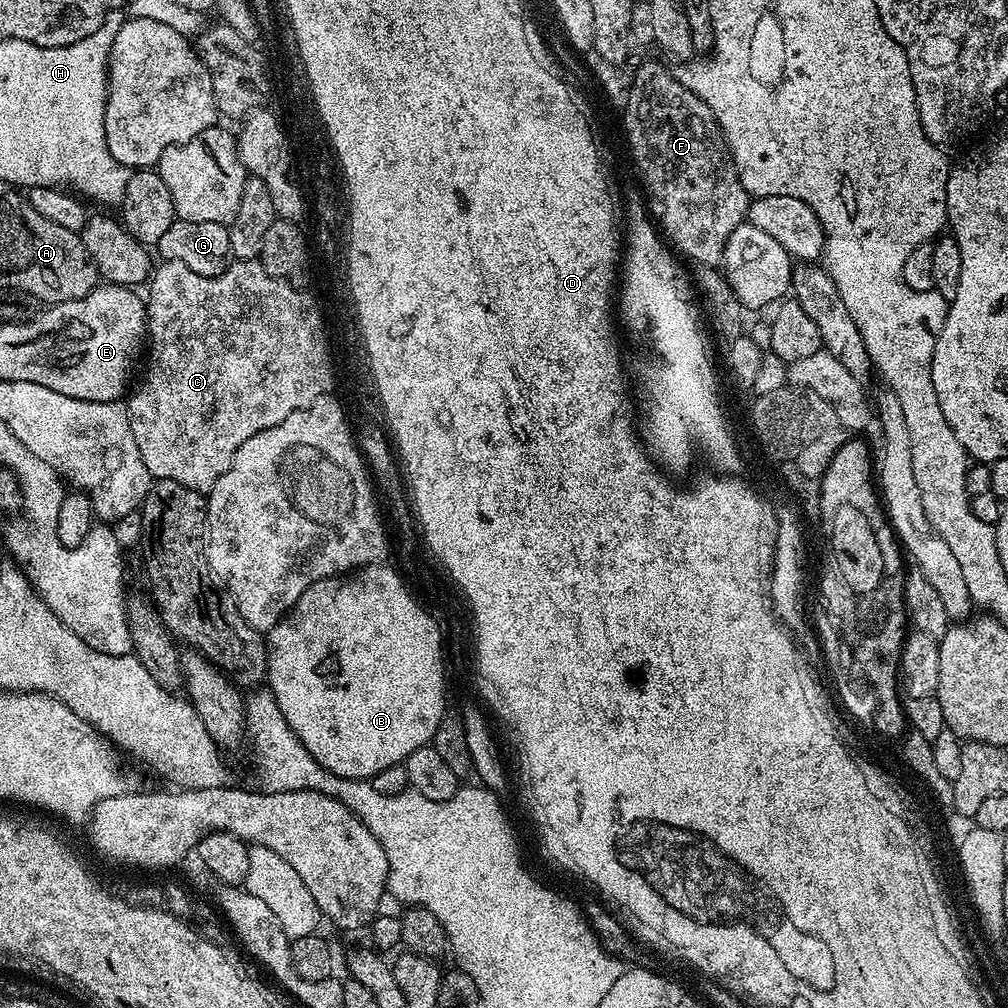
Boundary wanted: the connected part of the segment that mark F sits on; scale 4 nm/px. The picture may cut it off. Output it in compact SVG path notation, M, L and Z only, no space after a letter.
M658 61L640 62L640 73L635 78L628 128L659 213L659 227L677 253L691 252L698 265L719 265L730 234L745 223L750 203L724 143L724 134L710 106L682 86L679 75L671 76Z

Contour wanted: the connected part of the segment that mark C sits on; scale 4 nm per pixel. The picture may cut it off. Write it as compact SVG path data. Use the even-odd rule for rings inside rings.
M233 259L229 263L228 269L217 276L194 274L194 270L190 270L190 266L184 265L183 262L160 260L147 281L147 288L148 330L146 340L150 345L146 352L148 380L142 381L140 389L136 393L133 391L127 397L126 407L130 434L134 434L138 454L142 454L142 462L146 462L146 470L153 478L182 482L182 486L192 488L195 492L207 493L214 486L214 482L218 482L218 478L222 474L226 474L226 470L230 470L230 462L234 462L234 454L238 454L238 446L242 446L242 442L246 442L246 438L254 438L254 434L258 434L262 430L270 430L270 426L278 426L278 422L290 418L290 414L308 408L315 400L327 397L331 393L333 377L332 371L328 367L328 361L333 353L324 348L319 322L324 312L318 305L312 307L311 300L305 299L305 296L296 295L291 288L285 287L285 284L268 279L268 276L261 272L260 267L256 267L256 264L249 260Z

